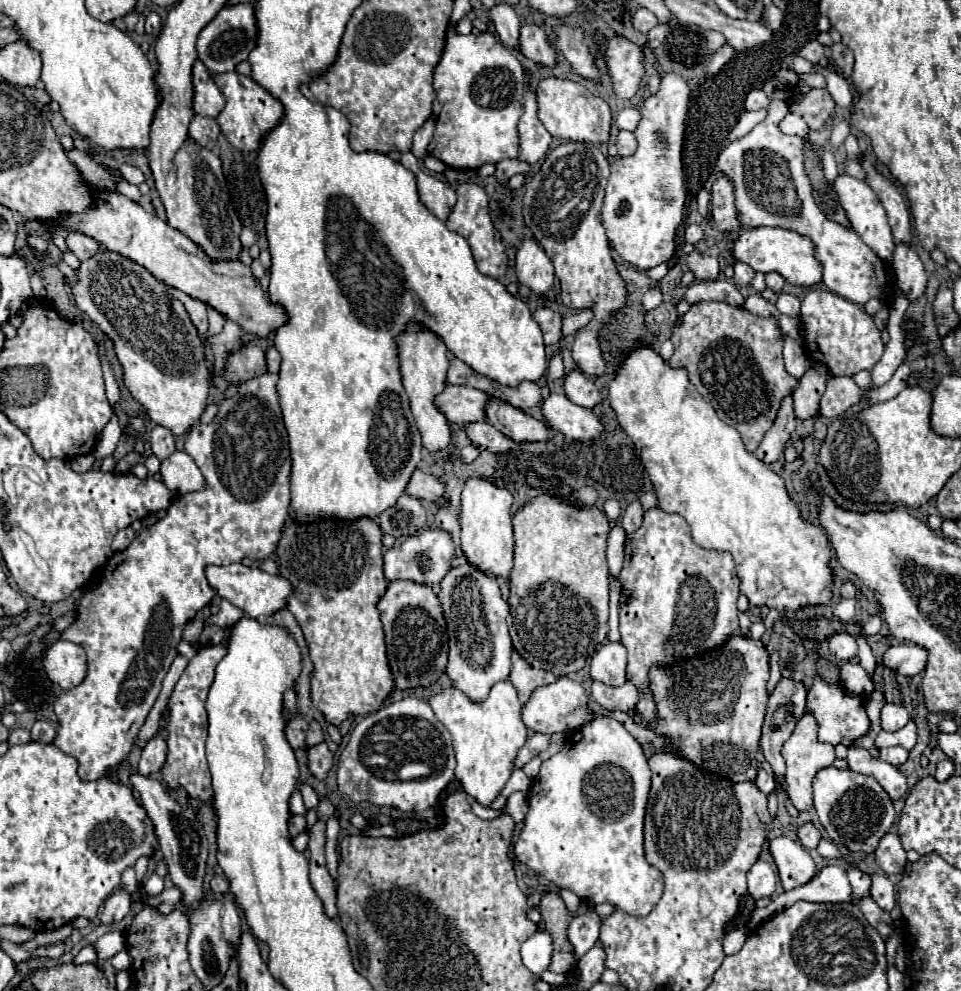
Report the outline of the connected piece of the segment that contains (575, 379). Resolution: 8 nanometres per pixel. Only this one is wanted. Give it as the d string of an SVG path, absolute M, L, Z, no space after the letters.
M573 370L573 372L565 374L563 386L565 386L567 398L571 402L575 402L577 406L593 408L595 404L601 402L601 394L599 394L597 386L583 372L579 372L579 370Z

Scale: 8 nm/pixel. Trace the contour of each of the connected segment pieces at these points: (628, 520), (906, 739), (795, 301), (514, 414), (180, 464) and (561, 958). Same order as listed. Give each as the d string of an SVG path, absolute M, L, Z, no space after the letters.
M633 502L629 504L629 508L623 512L623 518L621 518L621 528L631 534L635 532L643 522L644 510L641 508L639 502Z
M907 722L903 728L895 730L895 732L885 732L881 730L877 740L875 740L875 746L877 748L885 748L885 746L903 746L905 750L911 750L917 742L917 728L913 722Z
M779 294L779 300L777 300L777 308L781 314L787 314L787 316L799 316L799 306L801 306L801 300L793 294Z
M499 400L489 402L487 418L493 428L497 428L501 434L515 442L543 442L557 434L545 422L523 414L521 410Z
M173 452L169 458L165 458L161 462L161 478L175 496L197 492L205 486L201 470L187 452Z
M555 952L549 970L551 972L569 972L575 964L575 954L573 952Z

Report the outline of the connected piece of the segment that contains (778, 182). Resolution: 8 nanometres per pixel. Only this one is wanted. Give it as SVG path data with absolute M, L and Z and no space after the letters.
M773 100L767 120L757 124L747 136L735 140L719 154L717 166L735 184L735 206L741 214L743 226L747 230L779 226L809 236L815 244L815 256L823 264L823 284L831 292L855 304L865 304L873 296L887 300L893 278L887 278L889 270L885 264L853 228L839 226L817 208L813 186L803 166L803 140L799 136L785 136L777 126L785 114L789 114L787 104L783 100Z

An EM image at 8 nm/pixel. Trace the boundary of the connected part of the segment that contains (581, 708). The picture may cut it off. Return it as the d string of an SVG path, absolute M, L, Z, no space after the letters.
M559 678L553 684L539 686L539 690L533 690L531 698L523 704L523 724L535 732L543 734L555 734L555 732L565 732L565 730L577 730L585 724L589 724L595 716L589 712L587 706L587 694L581 688L581 684L569 680L569 678Z

